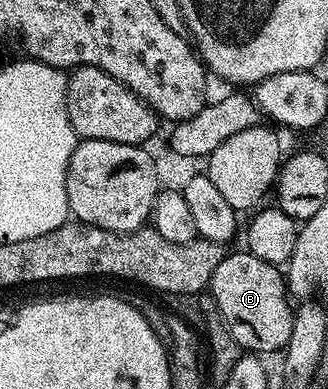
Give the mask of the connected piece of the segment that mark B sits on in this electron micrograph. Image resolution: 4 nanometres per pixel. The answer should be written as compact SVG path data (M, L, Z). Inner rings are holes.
M246 250L229 251L214 270L210 293L215 311L222 314L224 324L234 334L241 349L252 354L279 353L290 342L293 305L290 303L286 276L277 265L262 262Z

